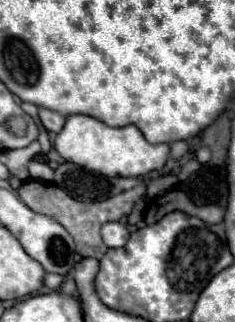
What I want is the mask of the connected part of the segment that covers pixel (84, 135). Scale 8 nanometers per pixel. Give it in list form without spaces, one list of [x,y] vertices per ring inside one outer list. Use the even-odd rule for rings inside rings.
[[[73,114],[67,118],[63,130],[55,138],[55,150],[69,162],[103,176],[133,176],[145,178],[153,170],[161,170],[169,158],[167,144],[149,144],[145,136],[133,124],[113,128],[101,120],[85,114]]]

